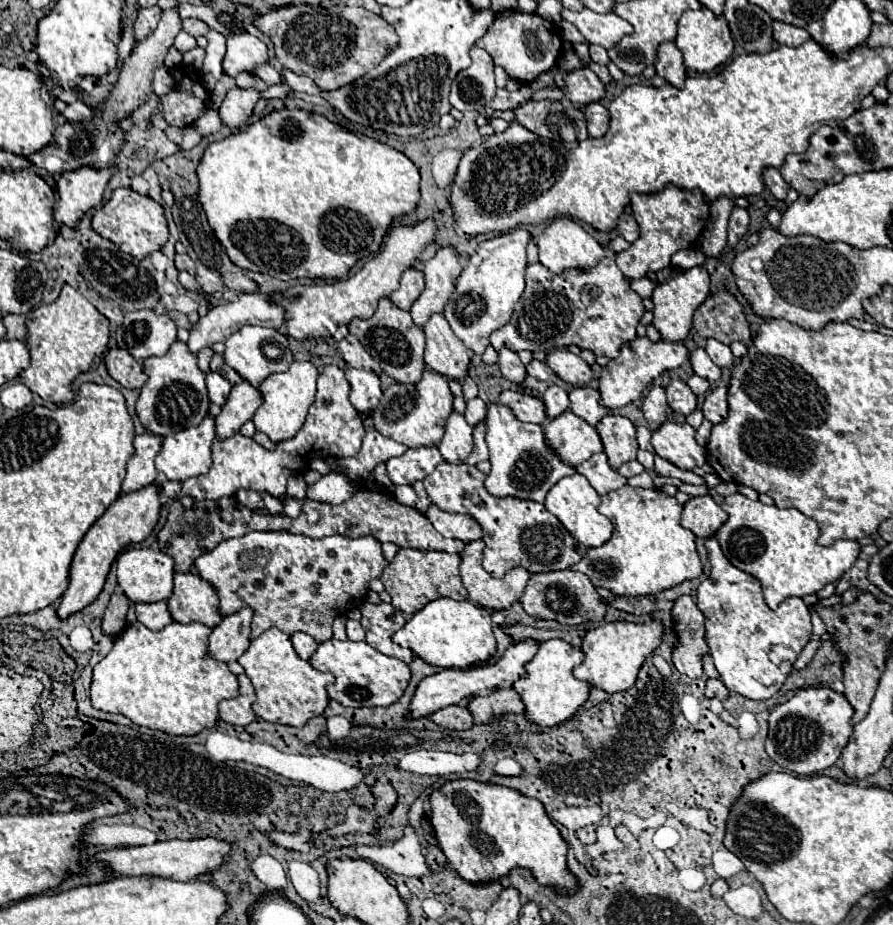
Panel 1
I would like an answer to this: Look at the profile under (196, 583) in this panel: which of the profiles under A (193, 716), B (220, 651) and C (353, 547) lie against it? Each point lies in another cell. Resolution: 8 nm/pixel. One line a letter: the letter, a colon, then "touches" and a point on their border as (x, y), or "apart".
A: touches (193, 622)
B: touches (219, 622)
C: touches (214, 588)

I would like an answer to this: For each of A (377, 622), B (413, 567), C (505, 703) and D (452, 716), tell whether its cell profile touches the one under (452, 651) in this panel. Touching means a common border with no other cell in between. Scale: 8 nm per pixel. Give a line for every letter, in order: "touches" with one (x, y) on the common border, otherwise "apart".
A: touches (396, 632)
B: touches (437, 598)
C: apart
D: apart

